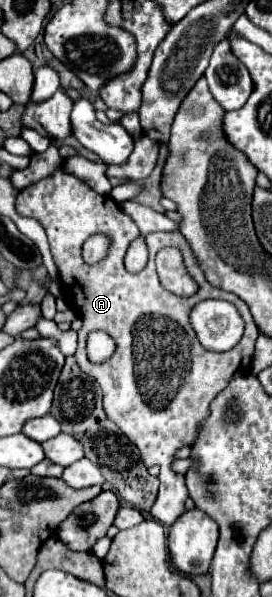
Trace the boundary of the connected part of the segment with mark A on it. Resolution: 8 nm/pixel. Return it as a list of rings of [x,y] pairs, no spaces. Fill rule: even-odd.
[[[64,169],[22,189],[16,199],[16,211],[22,217],[38,219],[46,229],[50,251],[60,273],[62,295],[66,295],[66,301],[70,301],[72,309],[82,319],[76,351],[78,367],[100,385],[108,419],[112,419],[130,443],[138,447],[142,463],[160,465],[160,493],[150,515],[164,527],[170,527],[186,511],[184,503],[188,499],[184,477],[171,470],[174,451],[192,445],[198,423],[208,415],[212,397],[230,383],[240,365],[244,367],[244,373],[250,371],[256,325],[248,305],[236,295],[224,293],[204,281],[190,245],[178,231],[150,233],[150,243],[146,243],[150,253],[146,269],[136,275],[128,273],[124,269],[124,255],[130,243],[140,235],[136,223],[122,213],[114,199],[98,195],[84,185],[84,181],[68,175]],[[100,233],[112,241],[110,249],[100,263],[88,265],[82,257],[82,245],[88,237]],[[164,247],[176,247],[184,253],[186,271],[198,283],[194,297],[176,297],[158,285],[154,257]],[[202,299],[224,299],[240,311],[246,329],[234,349],[226,353],[210,353],[196,341],[196,333],[188,325],[188,311]],[[94,329],[106,331],[118,345],[114,357],[104,365],[92,365],[86,357],[86,335]]]

